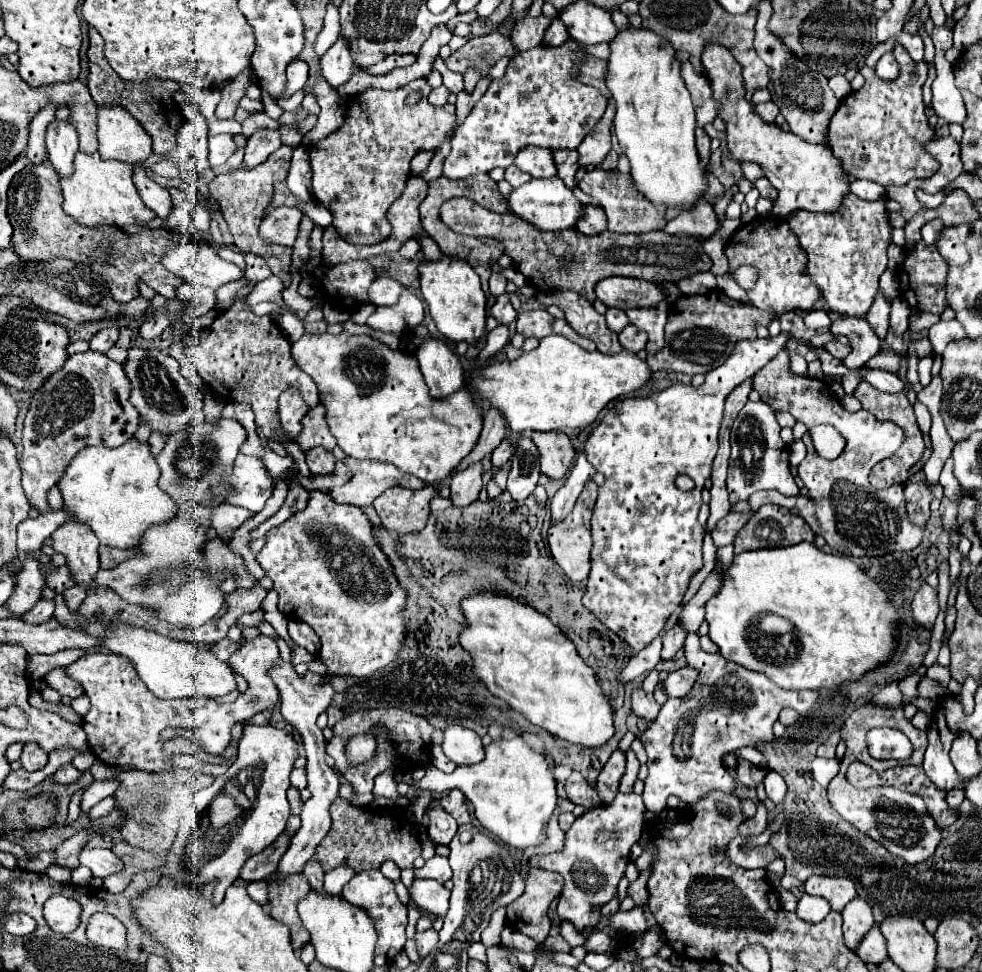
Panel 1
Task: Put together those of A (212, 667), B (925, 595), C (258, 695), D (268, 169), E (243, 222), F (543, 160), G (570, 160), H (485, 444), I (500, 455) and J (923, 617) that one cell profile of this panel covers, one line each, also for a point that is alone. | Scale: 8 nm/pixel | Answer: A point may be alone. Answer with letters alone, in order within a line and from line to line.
A
B J
C
D E
F
G
H
I

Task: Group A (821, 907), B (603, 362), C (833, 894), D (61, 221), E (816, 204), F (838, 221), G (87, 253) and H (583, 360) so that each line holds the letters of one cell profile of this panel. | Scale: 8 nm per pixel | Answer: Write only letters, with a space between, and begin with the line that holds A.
A
B H
C
D G
E
F

